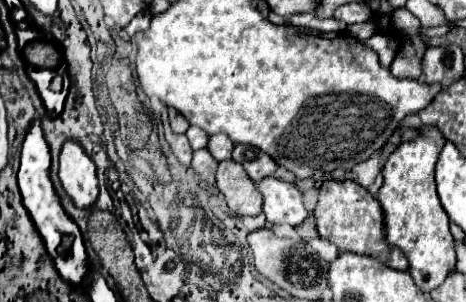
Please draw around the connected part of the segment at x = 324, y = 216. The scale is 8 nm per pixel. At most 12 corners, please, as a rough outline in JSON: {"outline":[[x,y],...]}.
{"outline":[[352,180],[318,190],[318,234],[396,270],[378,200]]}

